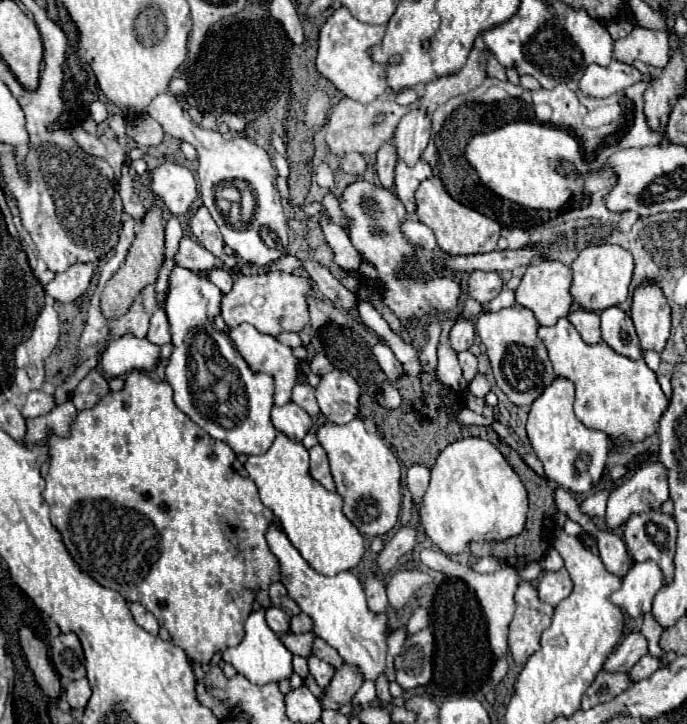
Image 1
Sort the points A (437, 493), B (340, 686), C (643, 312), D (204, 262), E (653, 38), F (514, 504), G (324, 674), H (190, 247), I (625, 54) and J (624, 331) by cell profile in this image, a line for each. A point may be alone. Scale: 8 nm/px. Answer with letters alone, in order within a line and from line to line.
A F
B
C
D H
E I
G
J

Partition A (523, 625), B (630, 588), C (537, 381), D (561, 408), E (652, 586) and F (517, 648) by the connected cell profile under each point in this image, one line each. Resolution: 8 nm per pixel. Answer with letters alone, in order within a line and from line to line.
A F
B E
C
D

